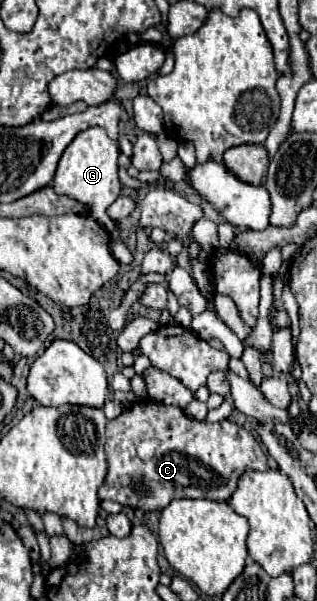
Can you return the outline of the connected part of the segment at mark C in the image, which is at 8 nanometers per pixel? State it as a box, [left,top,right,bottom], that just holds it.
[99,399,267,513]

